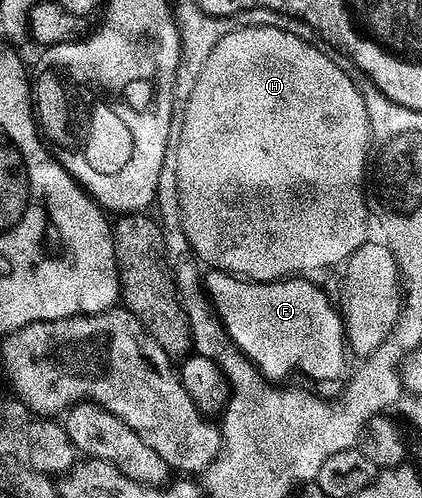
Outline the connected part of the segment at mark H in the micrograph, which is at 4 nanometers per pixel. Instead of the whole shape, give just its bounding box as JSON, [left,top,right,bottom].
[174,25,367,281]

